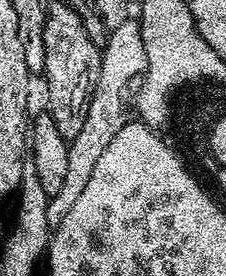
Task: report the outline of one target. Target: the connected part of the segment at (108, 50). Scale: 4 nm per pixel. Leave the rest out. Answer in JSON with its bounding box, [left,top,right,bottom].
[48,17,147,227]

